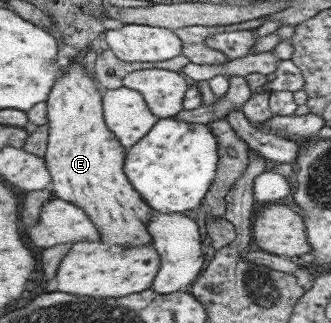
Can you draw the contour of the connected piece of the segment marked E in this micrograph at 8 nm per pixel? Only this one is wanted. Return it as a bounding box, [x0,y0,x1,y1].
[43,60,152,246]

